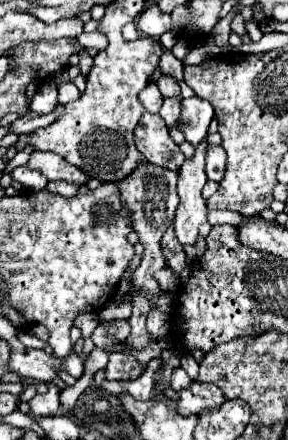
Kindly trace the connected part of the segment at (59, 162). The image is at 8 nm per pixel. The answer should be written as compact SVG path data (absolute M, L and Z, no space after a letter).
M33 152L27 166L33 170L41 170L47 180L65 180L75 186L83 186L89 180L85 172L73 168L63 156L57 156L53 152Z

